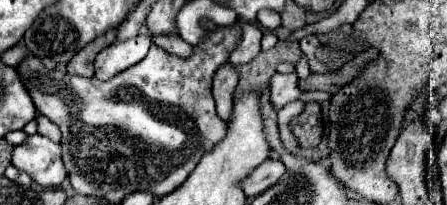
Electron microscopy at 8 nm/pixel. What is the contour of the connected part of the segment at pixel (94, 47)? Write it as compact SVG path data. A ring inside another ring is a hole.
M119 26L107 30L101 38L95 38L83 50L79 50L79 54L75 54L67 62L67 72L79 74L79 76L93 76L93 60L99 54L99 50L103 50L107 44L113 44L117 40L117 28Z

